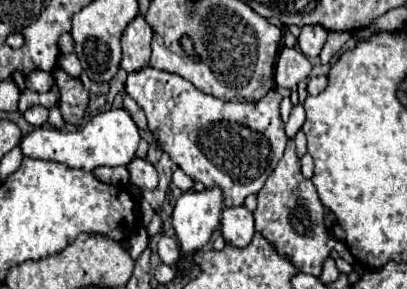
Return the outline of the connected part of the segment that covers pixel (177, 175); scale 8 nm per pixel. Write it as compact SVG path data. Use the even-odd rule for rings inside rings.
M176 169L174 171L174 177L172 177L172 183L176 185L176 187L180 187L182 191L188 191L188 189L192 189L192 185L194 185L194 181L182 171L182 169Z

